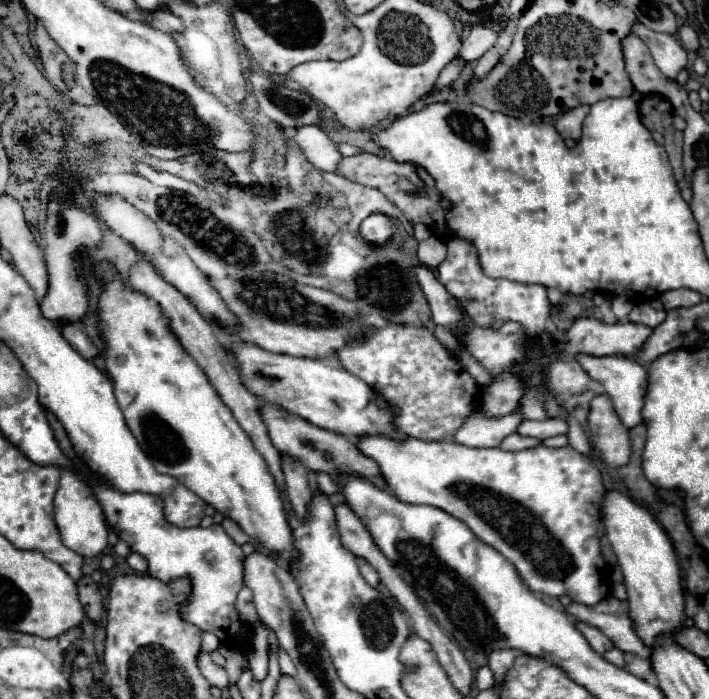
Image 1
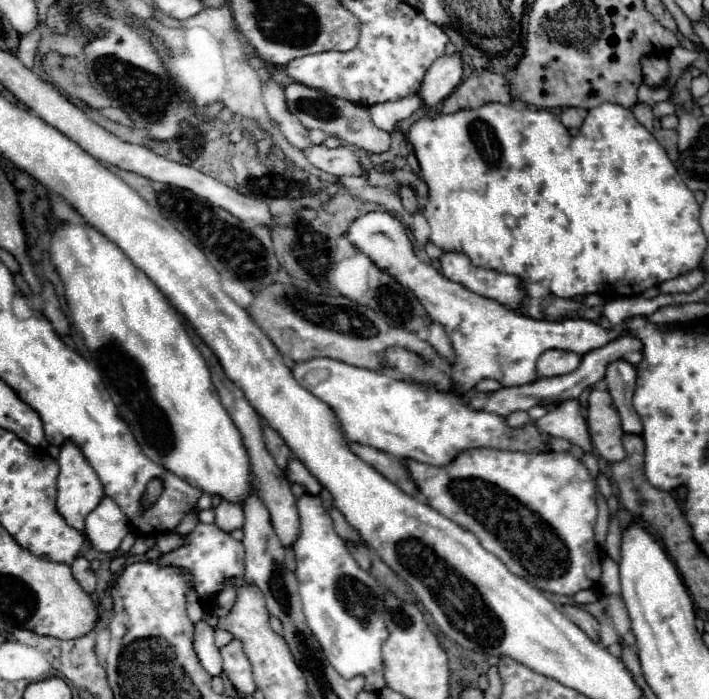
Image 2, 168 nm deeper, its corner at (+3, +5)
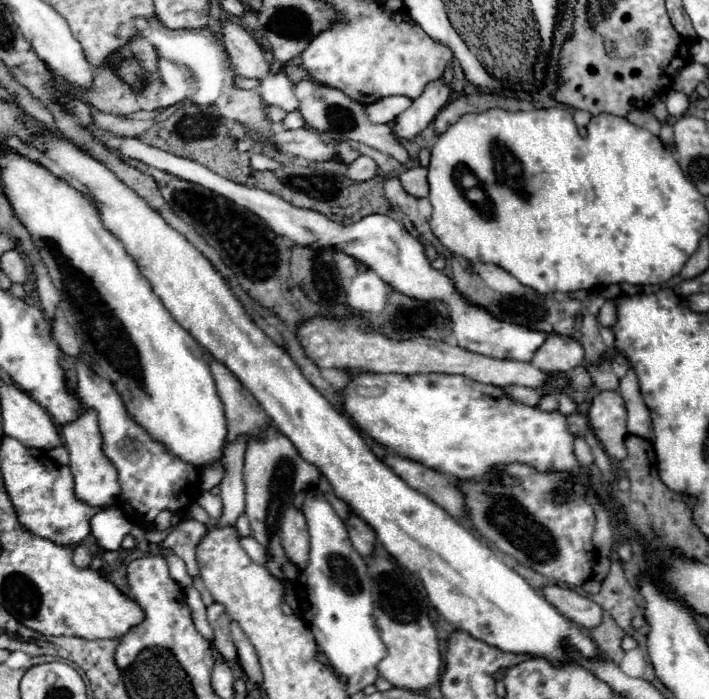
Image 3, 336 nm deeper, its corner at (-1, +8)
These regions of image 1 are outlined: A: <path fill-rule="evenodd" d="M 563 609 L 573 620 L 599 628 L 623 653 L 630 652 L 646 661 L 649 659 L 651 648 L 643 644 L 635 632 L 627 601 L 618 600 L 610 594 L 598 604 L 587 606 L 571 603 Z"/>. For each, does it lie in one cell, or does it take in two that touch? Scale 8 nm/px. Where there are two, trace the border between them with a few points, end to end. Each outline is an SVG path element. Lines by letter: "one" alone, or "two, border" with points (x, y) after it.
A: one

